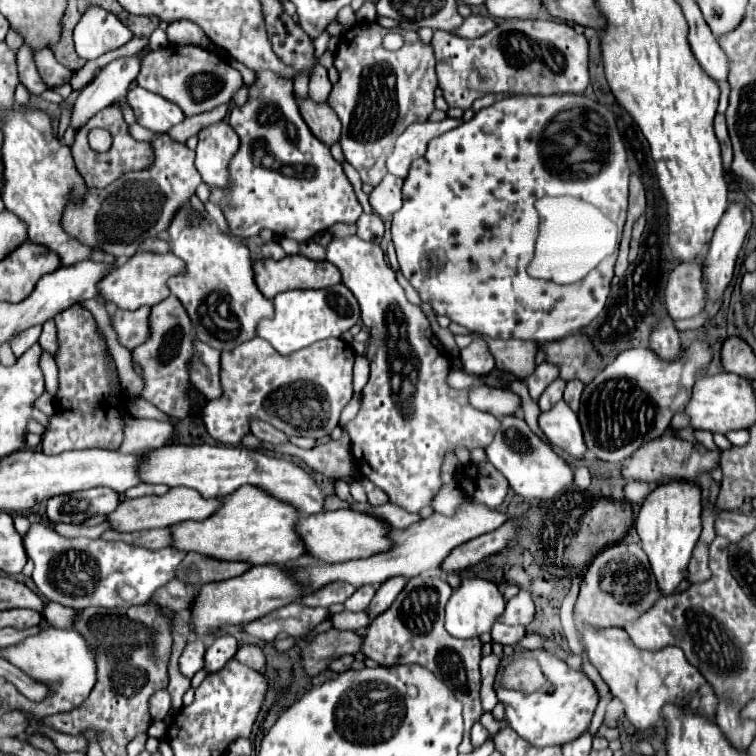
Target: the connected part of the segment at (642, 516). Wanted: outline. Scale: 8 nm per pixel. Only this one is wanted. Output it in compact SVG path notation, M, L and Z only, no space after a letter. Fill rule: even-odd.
M673 481L659 485L651 491L635 521L637 533L641 537L641 547L649 557L657 587L663 597L675 593L679 583L685 579L693 549L701 535L701 491L685 481Z

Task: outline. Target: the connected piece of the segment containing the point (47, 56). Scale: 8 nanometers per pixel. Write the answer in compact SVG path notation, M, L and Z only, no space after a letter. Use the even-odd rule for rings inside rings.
M47 49L35 51L35 53L33 53L33 59L35 59L35 65L37 65L39 75L43 77L43 81L47 83L49 89L67 83L67 81L71 79L71 75L73 75L73 73L67 71L61 63L57 63L57 59L53 59L53 53L47 51Z

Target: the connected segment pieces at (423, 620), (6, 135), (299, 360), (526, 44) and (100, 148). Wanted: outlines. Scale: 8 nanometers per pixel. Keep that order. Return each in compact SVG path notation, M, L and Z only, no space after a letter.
M423 573L417 577L411 577L405 589L393 601L393 605L381 615L377 615L367 627L367 633L361 643L361 653L383 667L391 667L397 663L419 663L427 667L431 673L435 673L439 679L449 681L455 689L457 699L463 703L465 733L458 752L466 754L475 751L475 747L469 741L469 729L483 715L483 709L479 703L479 685L481 685L479 661L481 661L483 643L479 637L455 639L445 631L443 627L445 603L451 597L451 591L453 589L441 575Z
M11 109L3 115L1 131L3 131L1 199L11 213L15 213L21 221L27 223L29 241L45 245L55 253L59 253L63 265L71 265L83 259L113 261L115 257L99 249L83 247L79 241L71 239L61 227L61 215L65 211L65 205L69 203L71 197L85 195L85 181L73 165L69 147L63 147L61 141L55 137L49 115L39 109Z
M259 337L241 343L233 351L223 351L221 353L223 397L205 403L201 411L205 429L217 443L239 445L241 437L250 432L251 419L263 419L273 427L277 427L279 431L283 431L285 435L305 435L313 439L323 439L339 425L341 411L353 397L353 361L355 351L343 339L325 339L323 343L313 343L311 347L297 351L289 357L279 355L267 341Z
M509 19L501 21L495 29L479 39L461 39L447 31L435 31L431 41L437 57L437 79L449 107L469 109L471 103L489 93L511 95L557 95L557 93L583 93L589 85L589 43L585 35L575 33L569 23L547 19Z
M93 129L88 135L91 148L99 153L108 151L111 147L112 137L109 131L105 129Z

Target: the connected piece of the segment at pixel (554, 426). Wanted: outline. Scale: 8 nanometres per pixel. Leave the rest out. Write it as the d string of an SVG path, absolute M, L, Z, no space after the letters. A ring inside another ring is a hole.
M559 401L551 411L541 413L539 427L551 441L551 445L563 449L573 459L585 457L587 445L583 439L579 417L565 401Z

